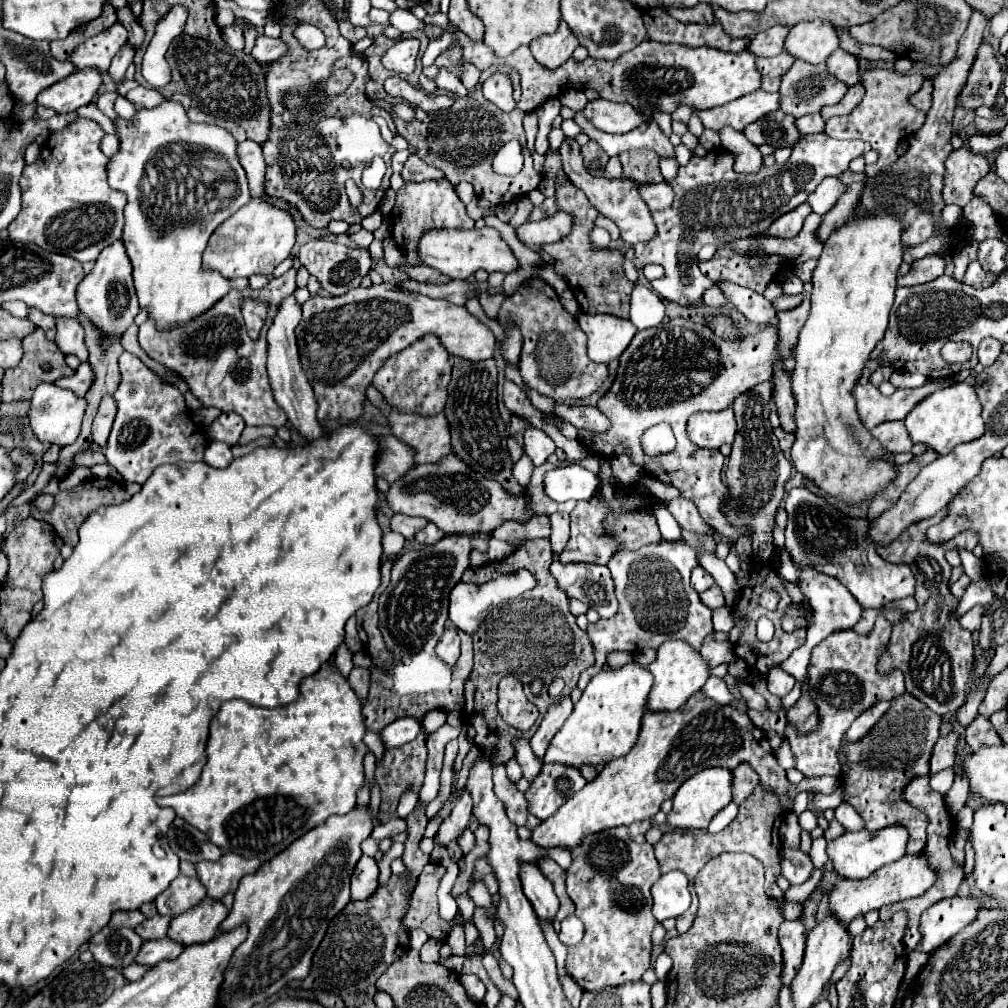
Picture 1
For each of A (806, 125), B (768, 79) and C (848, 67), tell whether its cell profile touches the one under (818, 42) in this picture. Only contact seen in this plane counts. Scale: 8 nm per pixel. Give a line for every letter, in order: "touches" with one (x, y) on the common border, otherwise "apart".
A: apart
B: touches (789, 55)
C: touches (830, 53)

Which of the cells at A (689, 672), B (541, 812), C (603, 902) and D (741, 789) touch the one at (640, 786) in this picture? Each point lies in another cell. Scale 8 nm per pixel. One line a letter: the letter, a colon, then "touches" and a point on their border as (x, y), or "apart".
A: touches (673, 711)
B: touches (564, 803)
C: touches (608, 829)
D: touches (751, 767)

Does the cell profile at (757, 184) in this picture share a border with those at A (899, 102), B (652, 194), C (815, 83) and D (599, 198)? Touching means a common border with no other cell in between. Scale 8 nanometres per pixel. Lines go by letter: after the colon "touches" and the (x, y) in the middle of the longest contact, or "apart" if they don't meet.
A: touches (843, 139)
B: touches (673, 200)
C: apart
D: touches (655, 234)

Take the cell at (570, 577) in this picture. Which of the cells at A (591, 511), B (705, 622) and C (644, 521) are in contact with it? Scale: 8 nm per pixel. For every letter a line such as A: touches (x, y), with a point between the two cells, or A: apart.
A: touches (582, 562)
B: touches (614, 594)
C: apart

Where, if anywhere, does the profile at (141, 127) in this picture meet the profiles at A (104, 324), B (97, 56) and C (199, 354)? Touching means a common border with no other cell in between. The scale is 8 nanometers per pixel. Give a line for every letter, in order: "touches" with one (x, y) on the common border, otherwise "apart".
A: touches (132, 273)
B: apart
C: touches (196, 315)

